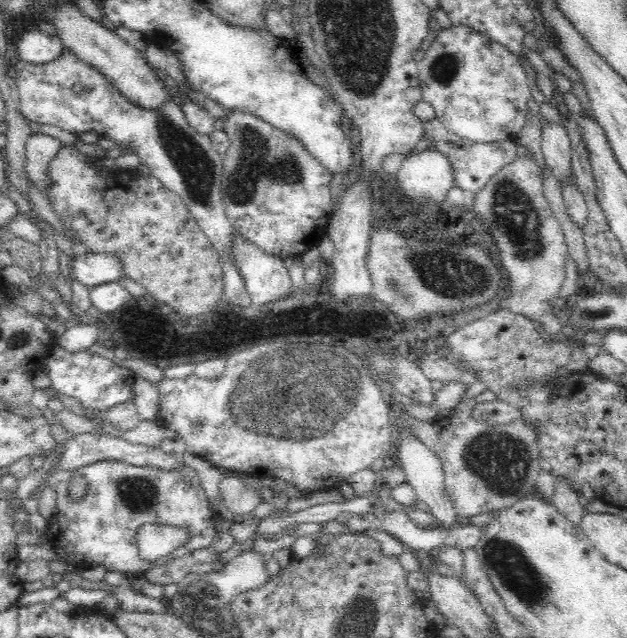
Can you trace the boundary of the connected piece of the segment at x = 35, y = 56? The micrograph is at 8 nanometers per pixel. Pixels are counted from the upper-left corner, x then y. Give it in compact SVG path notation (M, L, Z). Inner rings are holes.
M29 29L17 42L19 60L30 64L47 64L63 54L66 47L57 35L50 36L39 30Z

